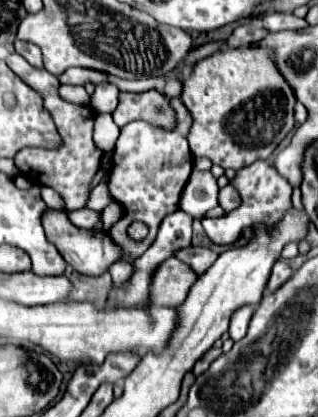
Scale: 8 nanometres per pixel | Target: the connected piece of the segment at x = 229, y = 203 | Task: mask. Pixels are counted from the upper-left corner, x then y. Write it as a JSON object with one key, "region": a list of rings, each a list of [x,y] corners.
{"region":[[[227,184],[225,188],[221,188],[221,190],[219,190],[219,206],[221,206],[221,208],[225,208],[225,212],[235,210],[235,208],[239,206],[239,202],[241,202],[239,192],[237,192],[231,184]]]}

